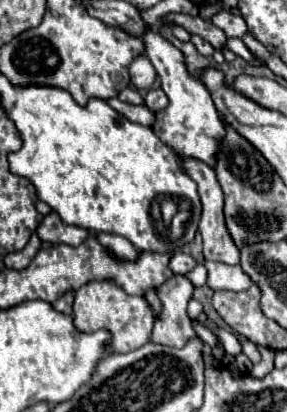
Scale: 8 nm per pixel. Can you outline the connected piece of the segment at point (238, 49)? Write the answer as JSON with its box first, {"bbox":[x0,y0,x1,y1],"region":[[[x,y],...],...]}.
{"bbox":[225,39,259,65],"region":[[[227,39],[225,47],[227,47],[227,49],[231,49],[235,55],[243,57],[245,61],[249,61],[249,63],[253,63],[253,65],[259,65],[259,61],[255,59],[255,55],[245,47],[245,43],[243,43],[241,39]]]}

